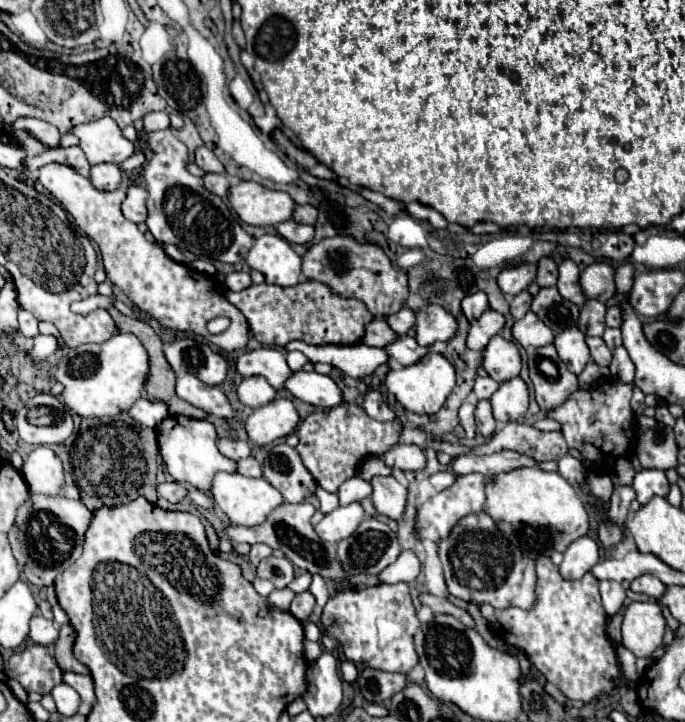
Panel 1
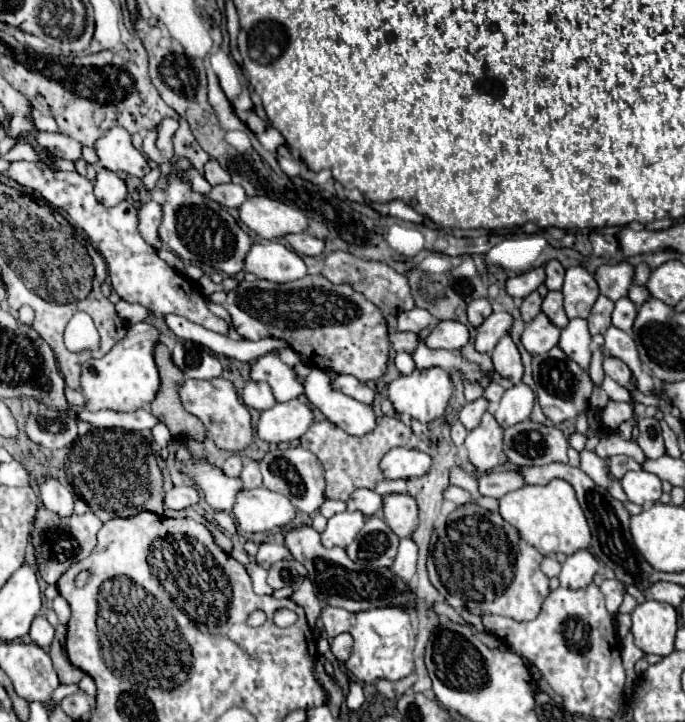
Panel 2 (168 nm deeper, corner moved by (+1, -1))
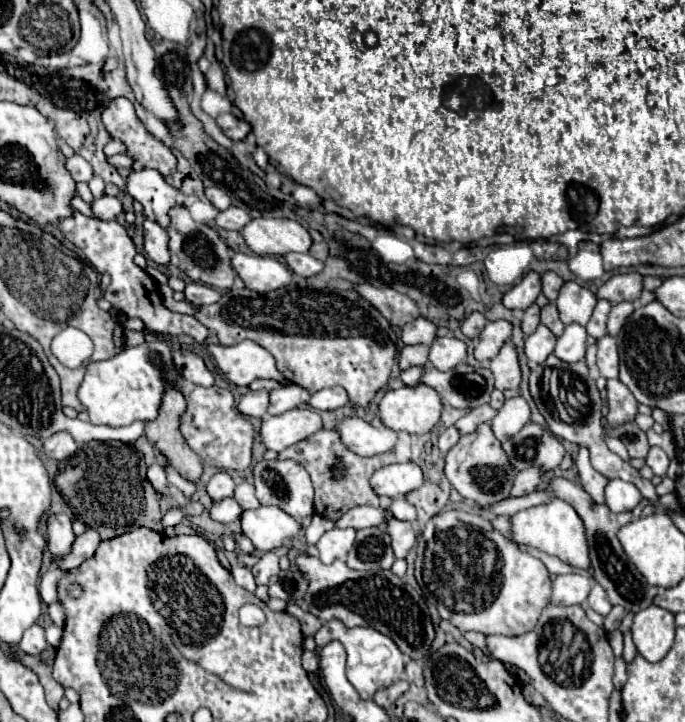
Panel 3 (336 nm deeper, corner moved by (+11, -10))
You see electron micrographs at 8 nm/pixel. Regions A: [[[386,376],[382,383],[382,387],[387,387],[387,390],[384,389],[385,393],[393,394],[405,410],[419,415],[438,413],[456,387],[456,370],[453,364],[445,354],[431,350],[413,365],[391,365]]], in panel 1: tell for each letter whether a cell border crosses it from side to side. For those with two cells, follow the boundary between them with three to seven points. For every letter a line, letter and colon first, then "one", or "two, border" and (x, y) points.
A: one

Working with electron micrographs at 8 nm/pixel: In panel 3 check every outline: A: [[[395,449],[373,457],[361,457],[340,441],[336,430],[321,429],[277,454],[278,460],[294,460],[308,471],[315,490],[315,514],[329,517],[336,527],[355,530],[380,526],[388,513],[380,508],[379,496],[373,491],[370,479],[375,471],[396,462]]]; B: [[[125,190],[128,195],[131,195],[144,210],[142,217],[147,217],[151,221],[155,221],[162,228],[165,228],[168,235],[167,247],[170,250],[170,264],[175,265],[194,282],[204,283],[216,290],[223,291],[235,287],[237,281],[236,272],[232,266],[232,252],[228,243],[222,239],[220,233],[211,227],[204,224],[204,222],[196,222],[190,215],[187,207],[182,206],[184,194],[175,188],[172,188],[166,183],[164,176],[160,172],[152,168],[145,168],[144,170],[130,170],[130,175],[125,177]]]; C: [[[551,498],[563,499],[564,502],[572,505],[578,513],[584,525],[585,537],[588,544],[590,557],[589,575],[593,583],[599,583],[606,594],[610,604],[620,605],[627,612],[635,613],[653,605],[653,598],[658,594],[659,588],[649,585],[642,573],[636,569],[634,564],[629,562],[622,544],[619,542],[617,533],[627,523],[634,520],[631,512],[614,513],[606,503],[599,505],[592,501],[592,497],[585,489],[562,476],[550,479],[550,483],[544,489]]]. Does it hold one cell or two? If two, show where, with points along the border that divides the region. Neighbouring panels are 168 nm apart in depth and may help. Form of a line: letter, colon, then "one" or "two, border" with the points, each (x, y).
A: two, border (379, 508), (367, 504), (359, 504), (344, 512), (335, 521)
B: two, border (181, 205), (175, 205), (167, 212), (169, 222), (166, 228)
C: one

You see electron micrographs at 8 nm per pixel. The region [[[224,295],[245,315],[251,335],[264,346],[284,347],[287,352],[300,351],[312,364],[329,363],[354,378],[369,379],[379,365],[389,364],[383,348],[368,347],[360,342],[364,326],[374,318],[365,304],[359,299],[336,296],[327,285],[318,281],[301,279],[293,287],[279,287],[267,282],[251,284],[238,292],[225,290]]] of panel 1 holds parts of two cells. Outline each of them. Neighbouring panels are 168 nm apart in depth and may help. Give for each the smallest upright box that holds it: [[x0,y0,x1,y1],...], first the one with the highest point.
[[225,279,374,348],[285,341,389,379]]

